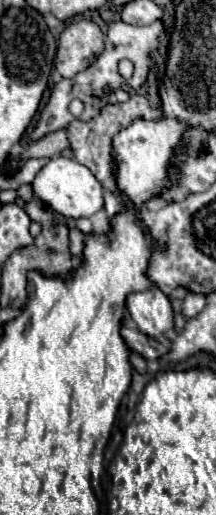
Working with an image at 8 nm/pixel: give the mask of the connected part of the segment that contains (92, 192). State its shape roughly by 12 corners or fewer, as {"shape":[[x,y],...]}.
{"shape":[[52,158],[34,194],[62,216],[90,218],[102,184],[72,158]]}

